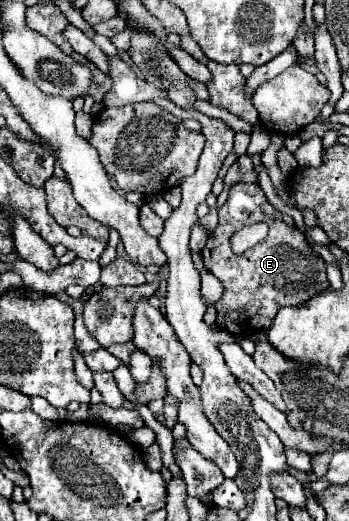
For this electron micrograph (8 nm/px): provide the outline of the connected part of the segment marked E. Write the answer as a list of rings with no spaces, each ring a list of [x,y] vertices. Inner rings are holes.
[[[232,185],[226,203],[218,207],[220,223],[210,233],[208,243],[202,249],[206,269],[224,285],[224,293],[214,305],[218,311],[216,325],[236,337],[248,337],[262,327],[270,327],[280,307],[306,303],[310,297],[328,289],[324,259],[310,249],[302,231],[290,227],[282,219],[266,215],[262,211],[262,203],[266,203],[266,195],[260,185]],[[260,221],[266,221],[270,227],[266,239],[242,255],[230,253],[230,235],[244,225]]]

